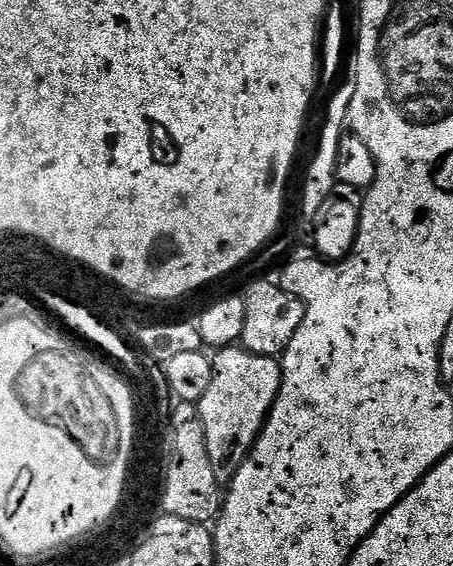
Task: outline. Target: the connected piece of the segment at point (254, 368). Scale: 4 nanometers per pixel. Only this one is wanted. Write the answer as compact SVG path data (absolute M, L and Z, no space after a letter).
M241 346L218 349L211 365L213 382L209 382L209 390L205 390L197 407L205 426L205 442L209 446L213 474L217 474L221 482L230 482L261 434L263 423L267 421L283 385L283 370L276 357L246 352Z

